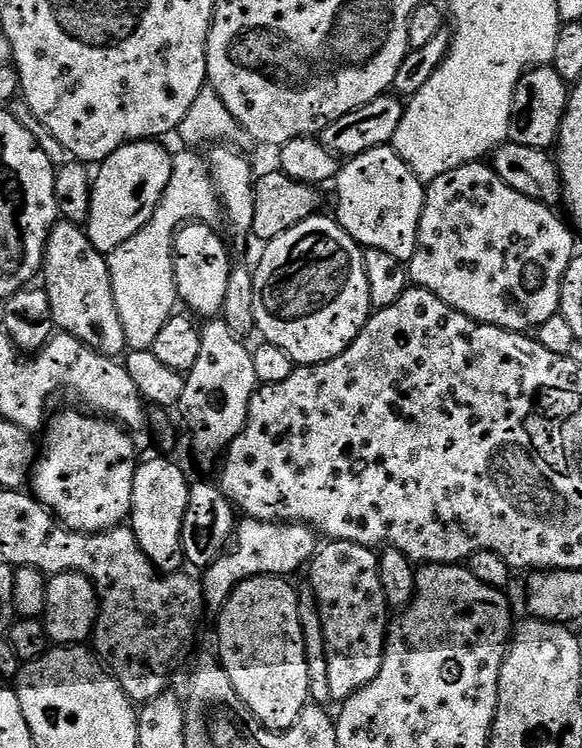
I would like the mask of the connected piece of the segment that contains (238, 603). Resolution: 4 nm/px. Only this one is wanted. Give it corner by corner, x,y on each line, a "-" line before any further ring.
255,576
249,580
243,580
232,591
230,598
224,603
224,607
219,609
220,625
216,628
216,636
220,639
220,657
218,657
220,667
226,670
230,682
238,694
238,698
242,698
242,702
252,711
254,718
258,718
258,722
262,727
268,728
272,732
284,732
288,728
294,727
302,714
302,710
307,708
310,703
310,697
308,695
308,658
304,649
304,627
300,621
300,597
297,589
292,589
288,583
289,581
287,579
279,576

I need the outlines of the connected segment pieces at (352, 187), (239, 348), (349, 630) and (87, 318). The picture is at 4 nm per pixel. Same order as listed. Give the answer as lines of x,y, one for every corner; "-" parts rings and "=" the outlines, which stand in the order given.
391,146
371,148
351,157
336,175
334,187
336,187
334,219
342,225
346,234
350,234
350,238
357,240
363,249
386,250
386,254
394,254
394,258
405,262
412,259
418,246
418,230
424,213
426,188
=
216,318
203,325
202,354
194,362
194,370
186,374
178,412
184,415
184,424
192,435
192,444
200,456
223,457
228,447
242,434
248,421
252,395
258,387
254,374
253,349
236,336
223,319
=
328,540
325,545
310,561
310,588
316,595
326,638
326,675
330,677
330,694
333,701
343,702
374,682
378,670
382,670
384,645
390,627
390,609
382,590
380,556
373,549
345,540
=
58,222
52,227
48,249
44,251
43,280
42,288
48,294
53,322
61,333
78,338
103,356
125,355
128,339
114,302
108,261
105,253
92,245
81,225

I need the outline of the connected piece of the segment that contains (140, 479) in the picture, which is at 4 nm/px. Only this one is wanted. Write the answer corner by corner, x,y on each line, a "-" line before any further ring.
148,460
137,467
130,527
152,565
165,574
179,572
185,567
182,522
189,502
190,480
184,477
178,465
168,460

